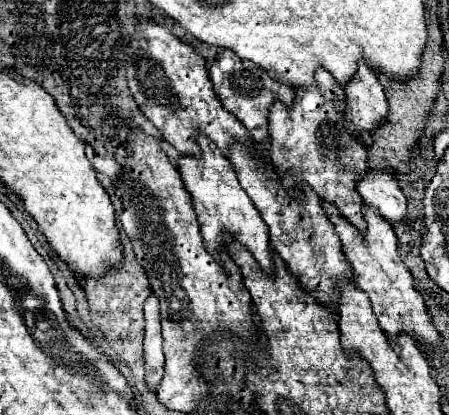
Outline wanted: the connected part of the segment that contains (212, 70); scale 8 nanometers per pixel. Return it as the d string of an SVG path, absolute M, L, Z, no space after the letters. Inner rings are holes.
M223 51L219 55L219 59L215 59L209 67L209 75L213 81L213 91L219 97L219 101L223 103L223 107L235 115L251 133L255 143L265 143L267 139L267 117L269 117L269 109L275 101L281 101L283 105L291 107L293 105L293 89L271 79L267 75L265 69L257 67L253 61L241 59L237 57L233 51Z

